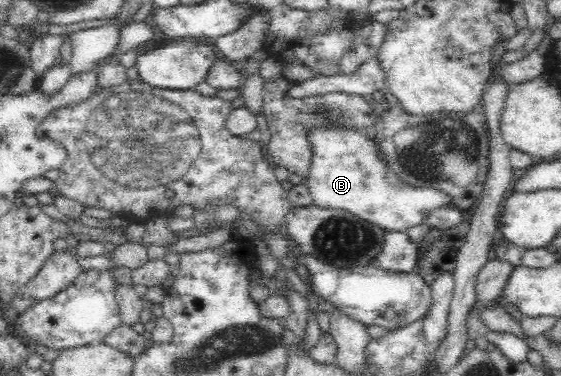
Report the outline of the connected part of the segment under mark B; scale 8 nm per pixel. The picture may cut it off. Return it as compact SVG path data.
M319 129L311 131L314 161L307 177L312 203L323 209L343 209L386 231L407 231L423 224L425 215L437 207L449 207L448 197L424 187L409 187L388 169L377 143L354 130Z

